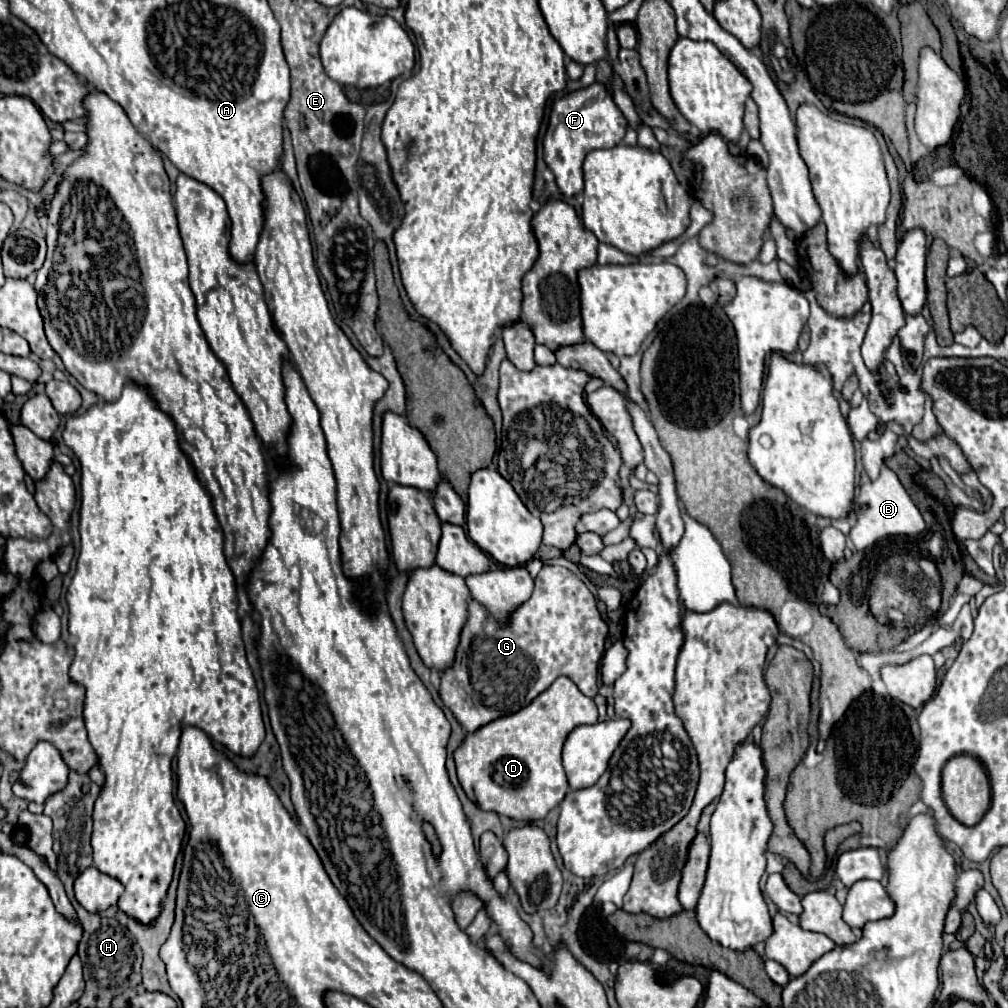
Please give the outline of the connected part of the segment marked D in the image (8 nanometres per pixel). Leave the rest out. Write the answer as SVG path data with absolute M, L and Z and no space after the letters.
M565 675L557 677L549 689L537 695L527 707L513 715L503 715L485 727L469 733L461 745L455 749L457 777L465 795L483 811L495 811L497 815L507 815L519 821L539 821L555 805L559 805L569 791L569 783L561 765L561 749L569 731L577 725L597 723L597 705L591 697L583 695L579 687Z

